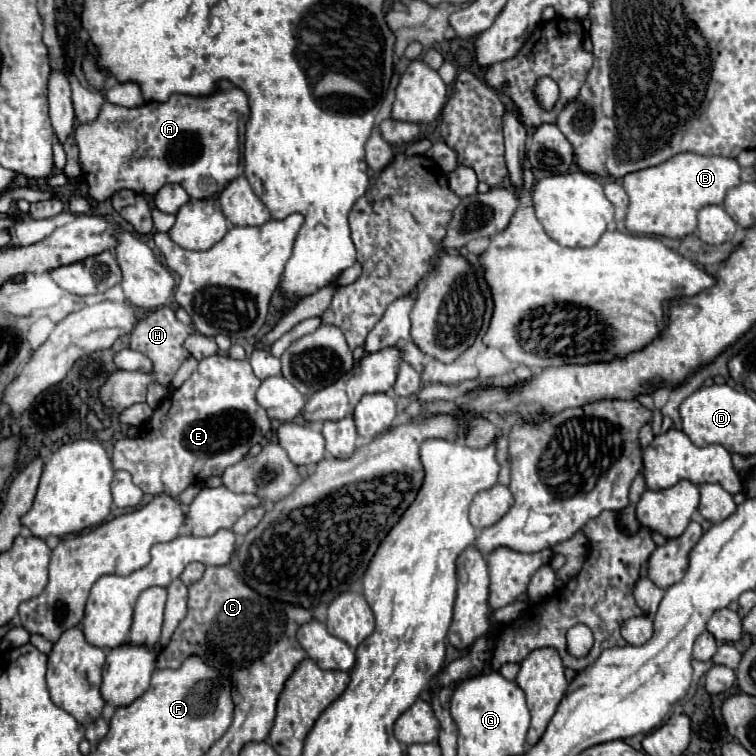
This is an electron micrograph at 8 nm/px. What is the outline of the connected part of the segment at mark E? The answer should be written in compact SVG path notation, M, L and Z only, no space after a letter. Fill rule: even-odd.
M226 354L202 358L198 370L176 392L170 392L170 396L160 402L150 422L140 428L136 438L122 438L114 444L114 468L130 472L134 484L138 484L142 492L152 496L168 494L172 498L178 498L190 484L202 484L210 476L222 476L228 466L240 462L254 444L262 442L264 434L270 430L270 418L254 398L258 386L260 380L254 376L248 360L232 360Z

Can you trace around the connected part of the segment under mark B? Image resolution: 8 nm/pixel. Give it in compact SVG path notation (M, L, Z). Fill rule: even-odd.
M692 152L676 154L660 166L638 170L622 178L630 198L626 228L634 234L684 238L696 232L696 214L708 204L722 204L726 192L740 184L740 166L734 158L698 156Z

